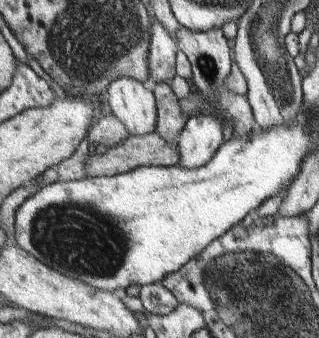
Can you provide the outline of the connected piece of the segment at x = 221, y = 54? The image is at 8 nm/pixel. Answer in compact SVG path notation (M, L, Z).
M183 28L178 33L178 41L182 51L190 57L194 69L193 88L200 90L211 103L219 110L219 114L234 121L234 136L250 137L252 131L258 128L256 115L249 96L232 93L226 87L228 77L234 72L235 49L230 47L228 35L225 29L212 29L208 32L198 32Z

